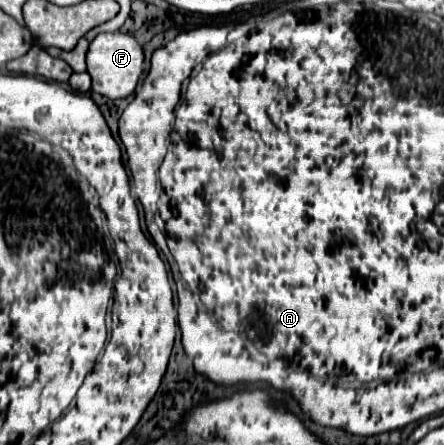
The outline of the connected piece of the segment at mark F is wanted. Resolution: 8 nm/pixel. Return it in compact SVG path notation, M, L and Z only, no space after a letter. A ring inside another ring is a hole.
M98 34L90 44L86 64L88 74L92 76L92 92L98 92L106 98L126 98L134 92L144 70L144 52L142 46L128 34Z

